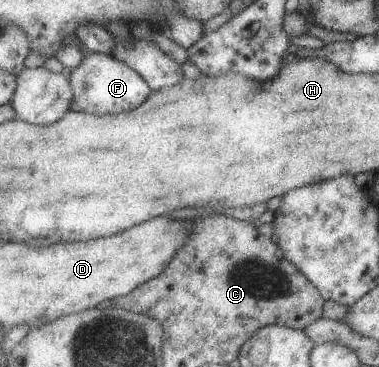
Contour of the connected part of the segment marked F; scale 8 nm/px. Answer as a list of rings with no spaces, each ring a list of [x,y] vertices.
[[[84,49],[82,63],[72,70],[74,101],[71,110],[97,115],[123,113],[143,105],[153,93],[151,86],[132,67],[115,56],[96,54]]]

